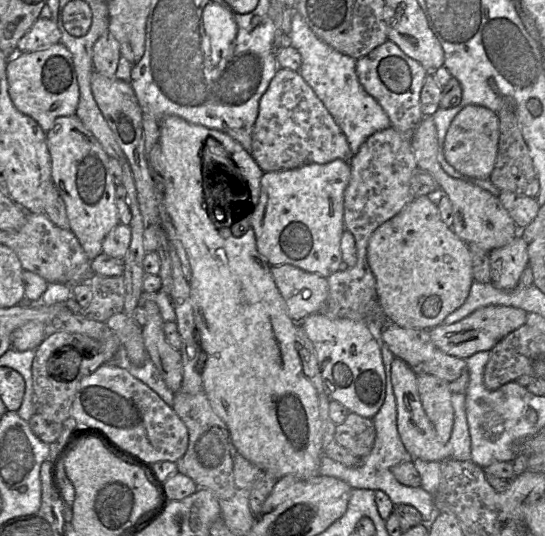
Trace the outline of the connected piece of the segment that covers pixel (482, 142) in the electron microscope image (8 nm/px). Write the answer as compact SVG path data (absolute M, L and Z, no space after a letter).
M465 106L452 120L444 140L446 161L461 174L477 179L489 179L498 152L499 118L492 110L479 106Z

